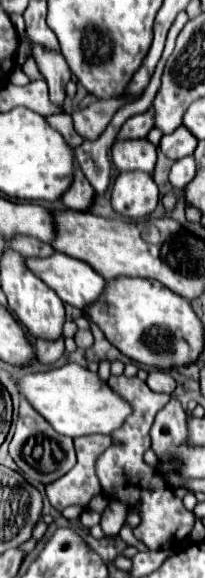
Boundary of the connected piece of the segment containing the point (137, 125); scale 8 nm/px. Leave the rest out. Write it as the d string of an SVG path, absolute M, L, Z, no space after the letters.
M152 110L144 112L142 116L132 116L124 122L124 126L120 128L116 140L136 140L136 138L146 138L146 134L152 128Z

